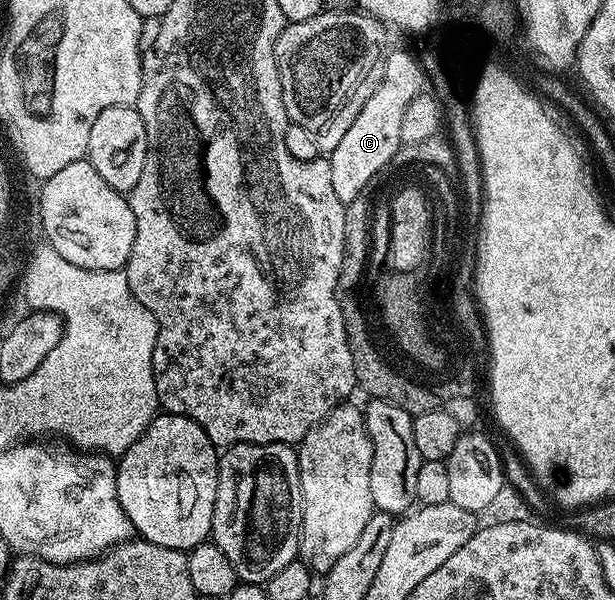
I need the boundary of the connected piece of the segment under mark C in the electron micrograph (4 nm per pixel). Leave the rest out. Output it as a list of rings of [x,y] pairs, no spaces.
[[[389,50],[386,61],[384,62],[384,72],[382,73],[382,81],[378,85],[378,89],[374,89],[374,93],[370,93],[370,101],[366,101],[366,105],[362,105],[362,109],[358,113],[358,117],[354,117],[354,125],[350,125],[350,129],[346,129],[346,133],[342,136],[342,141],[338,141],[338,145],[334,145],[334,149],[327,156],[330,165],[330,178],[334,184],[334,193],[340,195],[340,199],[347,204],[352,204],[355,199],[361,198],[365,194],[368,182],[383,169],[389,162],[395,160],[396,154],[401,147],[400,138],[402,137],[402,117],[406,117],[406,109],[410,105],[410,101],[414,101],[414,97],[418,97],[426,87],[426,72],[422,66],[421,60],[416,59],[408,51]]]

